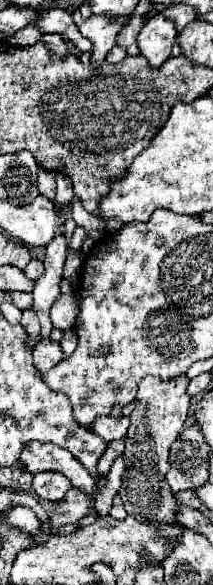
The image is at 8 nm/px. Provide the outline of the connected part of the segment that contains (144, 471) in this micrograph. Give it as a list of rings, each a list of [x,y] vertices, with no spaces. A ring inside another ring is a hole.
[[[185,375],[171,381],[145,377],[139,383],[137,407],[131,413],[131,425],[125,439],[127,471],[121,479],[123,483],[119,489],[125,511],[133,517],[139,517],[139,521],[155,521],[155,525],[177,523],[175,513],[179,509],[179,501],[171,493],[165,475],[169,469],[169,447],[179,437],[187,419],[189,409],[189,397],[185,393],[187,383],[189,381]]]

